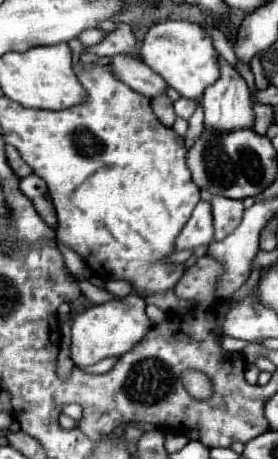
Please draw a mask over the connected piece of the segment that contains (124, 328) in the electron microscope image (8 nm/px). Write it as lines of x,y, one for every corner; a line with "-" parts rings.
139,295
111,299
83,311
71,327
71,361
75,367
95,365
107,357
121,357
135,347
151,331
151,321
145,315
145,301

